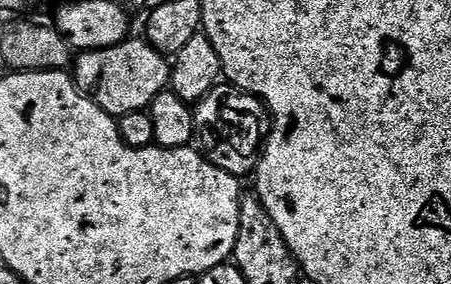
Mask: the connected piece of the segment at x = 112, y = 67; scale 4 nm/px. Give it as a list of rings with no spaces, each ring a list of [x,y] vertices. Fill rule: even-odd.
[[[129,37],[112,48],[103,48],[100,51],[81,51],[74,59],[74,78],[76,88],[83,95],[93,96],[96,103],[108,115],[119,117],[135,111],[147,111],[151,107],[154,97],[162,93],[170,83],[170,63],[158,49],[154,49],[147,38]]]

